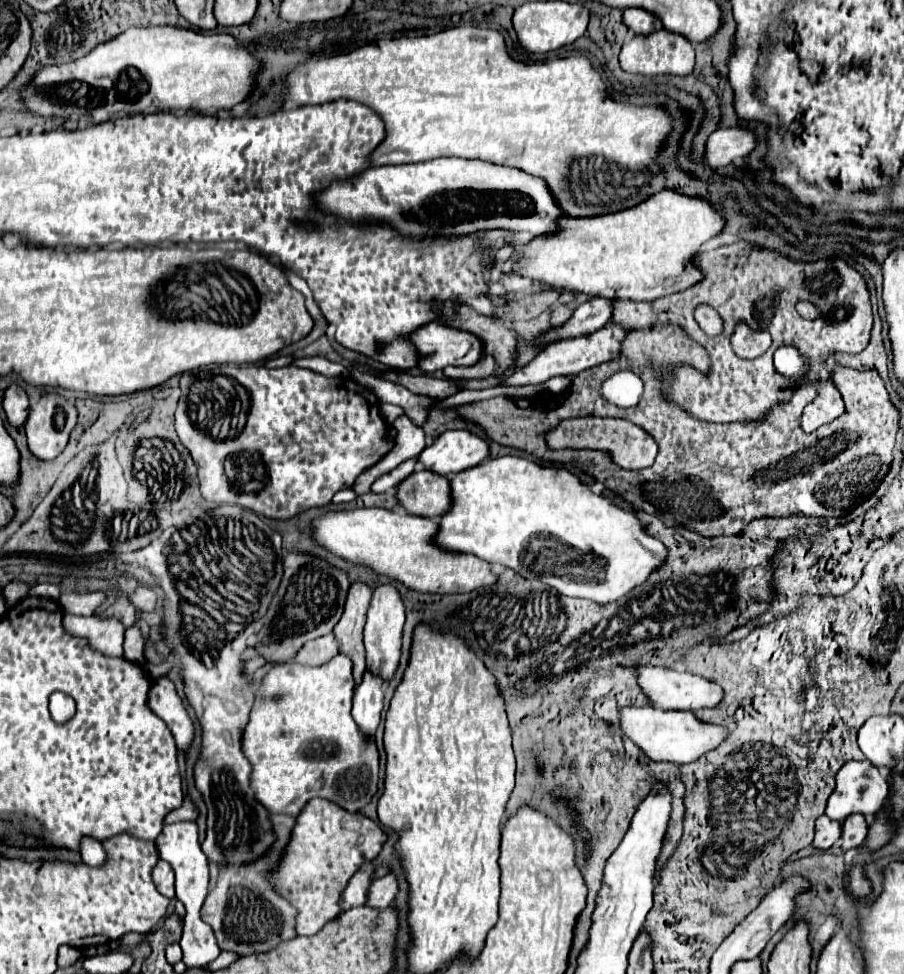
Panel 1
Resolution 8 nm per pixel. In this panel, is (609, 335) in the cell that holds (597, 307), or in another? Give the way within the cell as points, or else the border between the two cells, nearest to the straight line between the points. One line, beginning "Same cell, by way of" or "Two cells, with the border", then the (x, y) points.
Two cells, with the border (548, 346), (562, 340), (589, 336), (601, 330), (609, 323)

